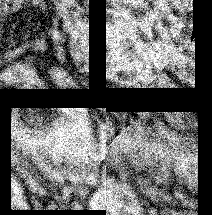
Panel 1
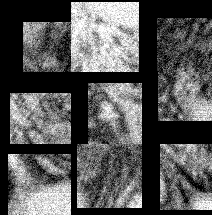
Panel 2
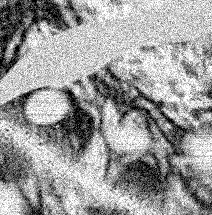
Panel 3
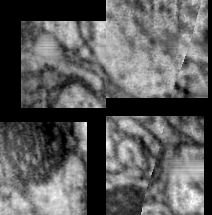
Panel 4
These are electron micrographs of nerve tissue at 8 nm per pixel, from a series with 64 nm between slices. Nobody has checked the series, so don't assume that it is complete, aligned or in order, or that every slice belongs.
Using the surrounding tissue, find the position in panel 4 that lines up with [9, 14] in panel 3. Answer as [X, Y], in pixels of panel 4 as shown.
[44, 83]

